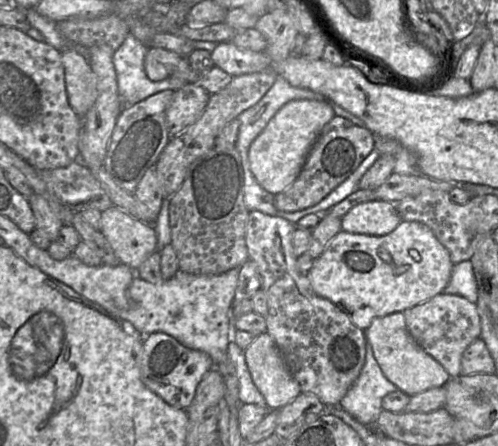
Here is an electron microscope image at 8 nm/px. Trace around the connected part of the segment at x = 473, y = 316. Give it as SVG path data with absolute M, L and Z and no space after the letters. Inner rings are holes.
M440 293L404 312L407 329L415 341L448 372L450 377L461 375L461 358L465 349L481 335L476 303L466 298Z

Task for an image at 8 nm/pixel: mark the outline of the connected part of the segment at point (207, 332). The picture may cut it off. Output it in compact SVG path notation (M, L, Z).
M240 268L218 275L196 275L181 271L160 283L150 283L135 276L128 289L128 309L108 309L110 314L130 322L143 336L164 332L184 346L210 356L213 368L227 354L233 333L232 307Z

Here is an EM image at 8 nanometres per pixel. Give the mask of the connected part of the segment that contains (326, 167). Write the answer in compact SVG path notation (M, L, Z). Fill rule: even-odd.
M334 116L324 126L298 178L286 190L274 196L276 209L296 212L318 204L345 181L374 148L375 135L370 130L356 126L343 117Z

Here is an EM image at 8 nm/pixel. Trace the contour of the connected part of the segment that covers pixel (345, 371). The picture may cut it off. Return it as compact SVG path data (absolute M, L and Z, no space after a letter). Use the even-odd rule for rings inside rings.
M250 211L246 227L247 252L249 259L258 267L261 289L267 298L266 331L275 341L301 391L315 395L326 407L337 407L363 368L367 339L365 331L355 326L338 306L318 296L312 289L307 274L298 270L292 246L295 227L295 224L282 217Z

